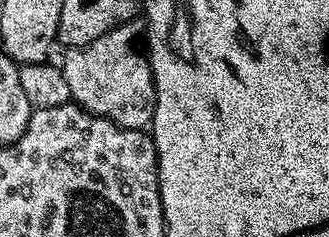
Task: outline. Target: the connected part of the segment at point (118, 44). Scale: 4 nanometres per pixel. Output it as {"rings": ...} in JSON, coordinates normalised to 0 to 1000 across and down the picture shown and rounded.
{"rings":[[[422,84],[380,89],[377,101],[322,131],[286,181],[219,198],[188,262],[191,316],[213,367],[213,409],[264,477],[295,477],[334,502],[377,544],[447,549],[462,519],[474,371],[456,321],[450,249],[413,211],[413,152],[429,152]]]}

